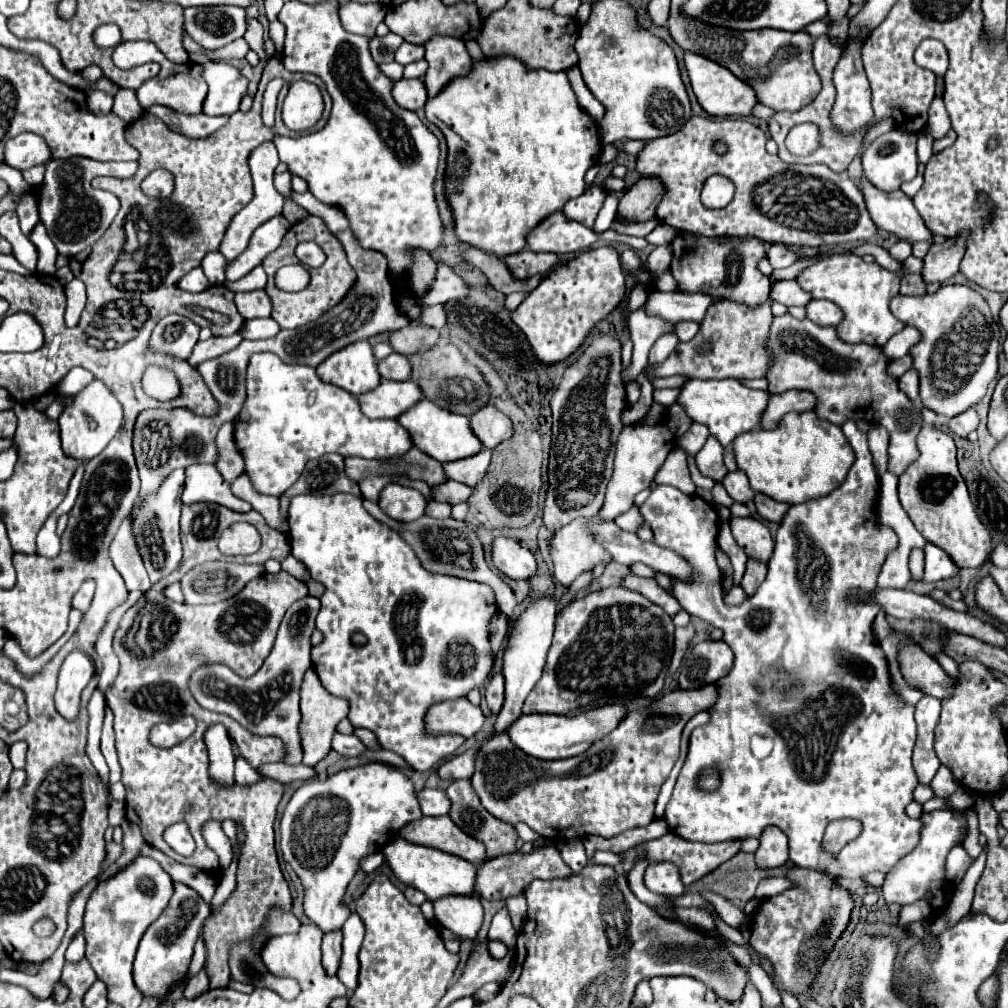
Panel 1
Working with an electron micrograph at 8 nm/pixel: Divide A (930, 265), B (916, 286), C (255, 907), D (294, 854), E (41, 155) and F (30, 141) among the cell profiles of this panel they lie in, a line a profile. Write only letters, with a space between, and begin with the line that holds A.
A
B
C
D
E F

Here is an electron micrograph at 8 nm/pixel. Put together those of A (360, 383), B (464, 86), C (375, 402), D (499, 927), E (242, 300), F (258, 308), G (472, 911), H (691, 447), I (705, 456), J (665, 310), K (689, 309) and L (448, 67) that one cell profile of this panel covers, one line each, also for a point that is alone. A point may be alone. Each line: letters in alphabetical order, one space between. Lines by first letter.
A
B
C
D
E F
G
H
I
J K
L

